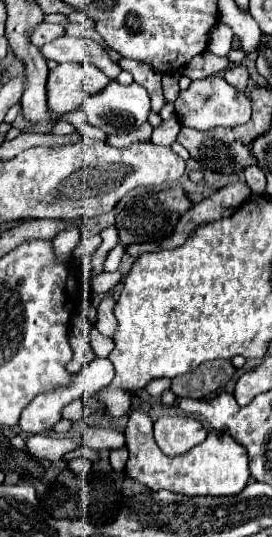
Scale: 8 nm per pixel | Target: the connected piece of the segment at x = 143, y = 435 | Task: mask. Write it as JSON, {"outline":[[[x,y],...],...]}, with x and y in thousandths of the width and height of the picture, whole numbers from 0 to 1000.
{"outline":[[[489,765],[474,773],[456,804],[460,832],[474,840],[474,855],[460,866],[460,881],[533,903],[555,914],[629,914],[665,922],[871,922],[915,899],[908,873],[908,840],[886,825],[871,825],[835,806],[768,806],[761,818],[717,829],[702,840],[621,851],[607,847],[563,814],[563,786],[526,765]]]}

